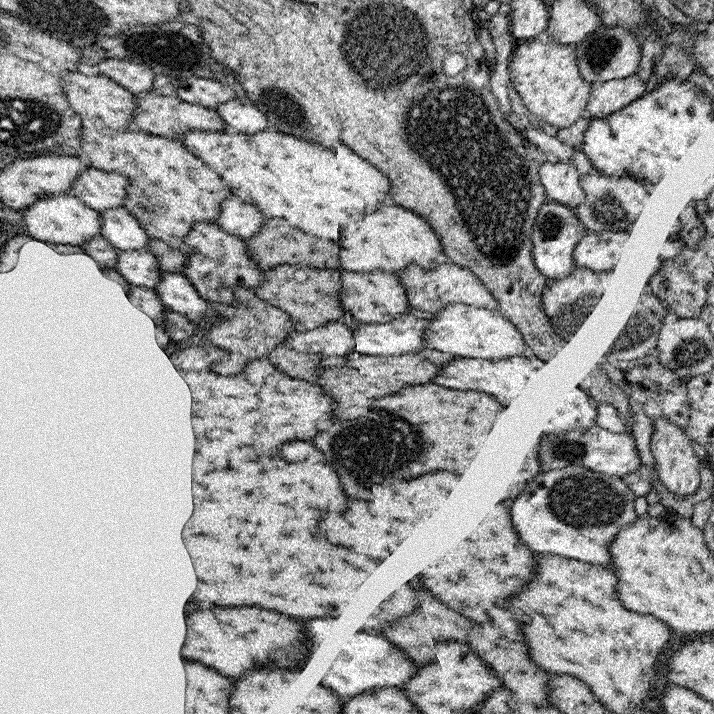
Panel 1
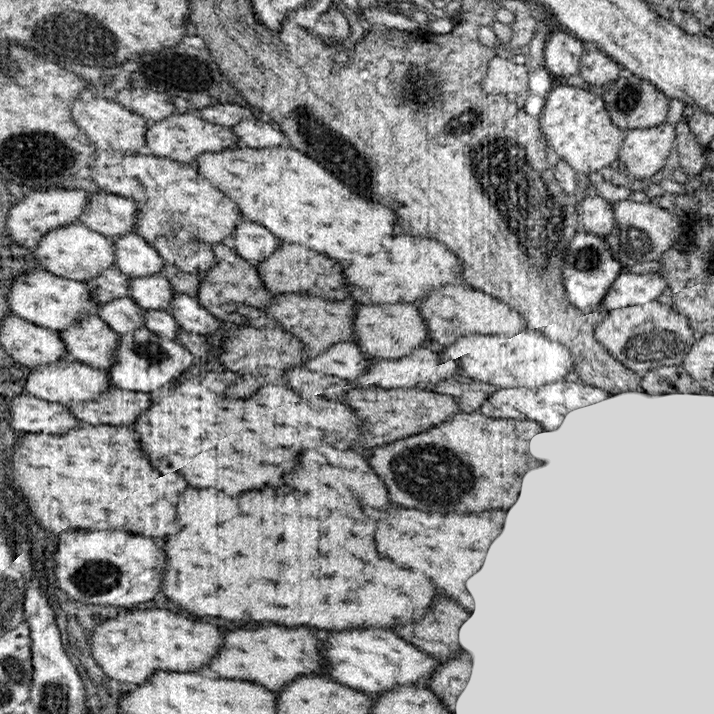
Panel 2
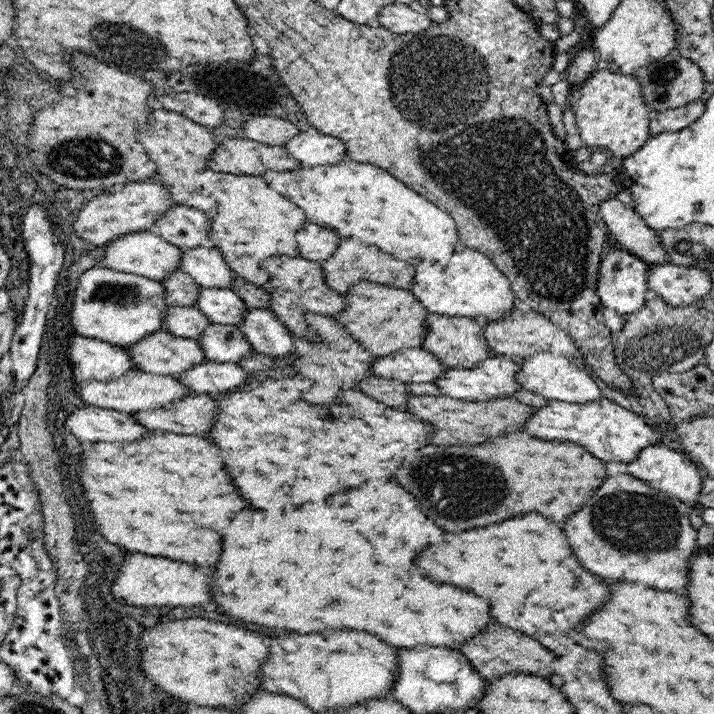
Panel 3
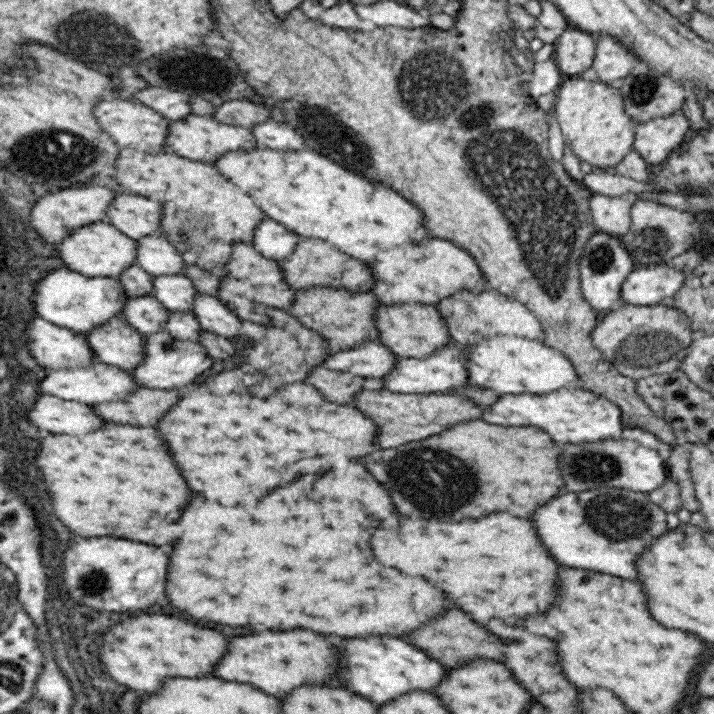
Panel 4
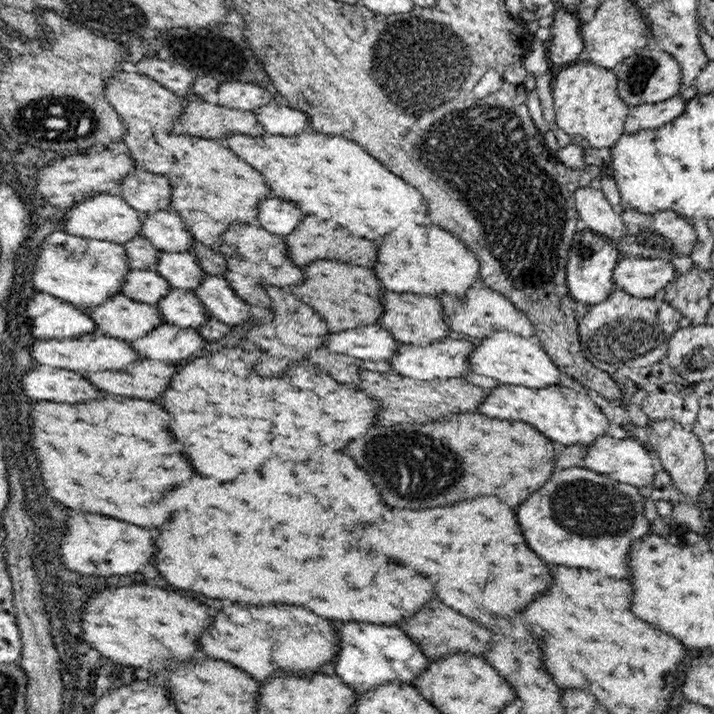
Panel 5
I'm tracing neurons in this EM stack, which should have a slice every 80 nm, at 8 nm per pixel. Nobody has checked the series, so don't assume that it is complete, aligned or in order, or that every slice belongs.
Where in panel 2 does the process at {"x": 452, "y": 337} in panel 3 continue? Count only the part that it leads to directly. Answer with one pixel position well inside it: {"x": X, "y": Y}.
{"x": 390, "y": 330}

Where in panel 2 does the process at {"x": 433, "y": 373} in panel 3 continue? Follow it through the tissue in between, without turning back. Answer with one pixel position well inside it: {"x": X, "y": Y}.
{"x": 345, "y": 360}

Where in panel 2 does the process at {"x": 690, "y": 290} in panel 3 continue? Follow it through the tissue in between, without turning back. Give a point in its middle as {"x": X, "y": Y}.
{"x": 629, "y": 290}

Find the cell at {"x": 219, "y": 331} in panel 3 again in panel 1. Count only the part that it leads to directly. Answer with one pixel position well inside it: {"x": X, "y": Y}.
{"x": 143, "y": 304}

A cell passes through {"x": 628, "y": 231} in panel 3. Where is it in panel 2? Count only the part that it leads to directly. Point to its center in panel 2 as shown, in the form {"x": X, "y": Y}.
{"x": 598, "y": 217}

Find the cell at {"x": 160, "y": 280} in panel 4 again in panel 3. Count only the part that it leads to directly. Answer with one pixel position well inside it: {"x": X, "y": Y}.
{"x": 224, "y": 306}

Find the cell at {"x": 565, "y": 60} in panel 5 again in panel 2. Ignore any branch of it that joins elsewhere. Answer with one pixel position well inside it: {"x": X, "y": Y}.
{"x": 563, "y": 53}

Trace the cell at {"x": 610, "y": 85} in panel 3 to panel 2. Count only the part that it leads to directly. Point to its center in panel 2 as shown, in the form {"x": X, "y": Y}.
{"x": 576, "y": 122}

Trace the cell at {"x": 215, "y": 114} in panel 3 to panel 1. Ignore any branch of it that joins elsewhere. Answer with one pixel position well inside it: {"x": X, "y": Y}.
{"x": 138, "y": 79}

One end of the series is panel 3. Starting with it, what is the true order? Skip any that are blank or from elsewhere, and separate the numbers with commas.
3, 5, 1, 4, 2

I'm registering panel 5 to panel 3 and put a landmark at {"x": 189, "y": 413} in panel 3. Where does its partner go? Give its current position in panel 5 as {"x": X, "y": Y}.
{"x": 157, "y": 381}

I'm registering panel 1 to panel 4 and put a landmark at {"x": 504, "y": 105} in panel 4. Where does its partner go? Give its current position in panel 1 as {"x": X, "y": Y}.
{"x": 453, "y": 67}

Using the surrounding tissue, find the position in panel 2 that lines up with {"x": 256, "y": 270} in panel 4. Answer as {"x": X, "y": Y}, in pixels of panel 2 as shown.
{"x": 248, "y": 273}

